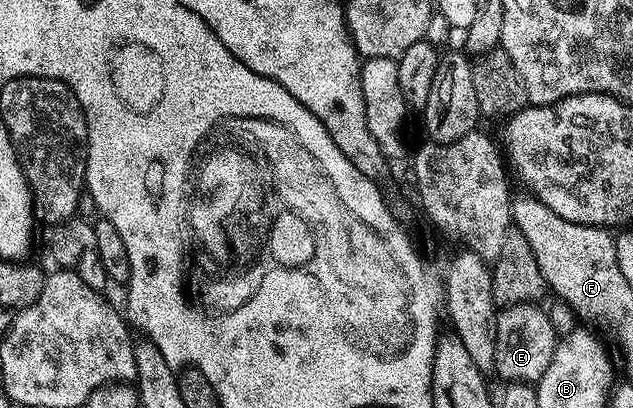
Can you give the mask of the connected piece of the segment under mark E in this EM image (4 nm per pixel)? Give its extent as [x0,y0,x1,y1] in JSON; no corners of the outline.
[494,304,557,384]

